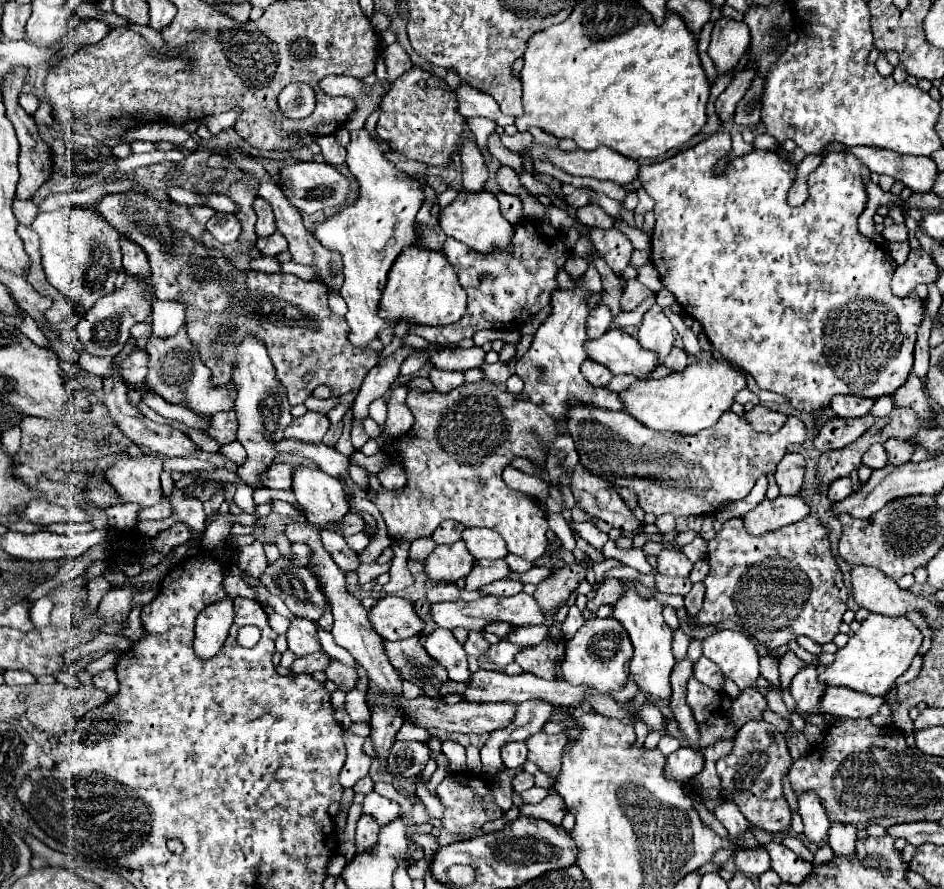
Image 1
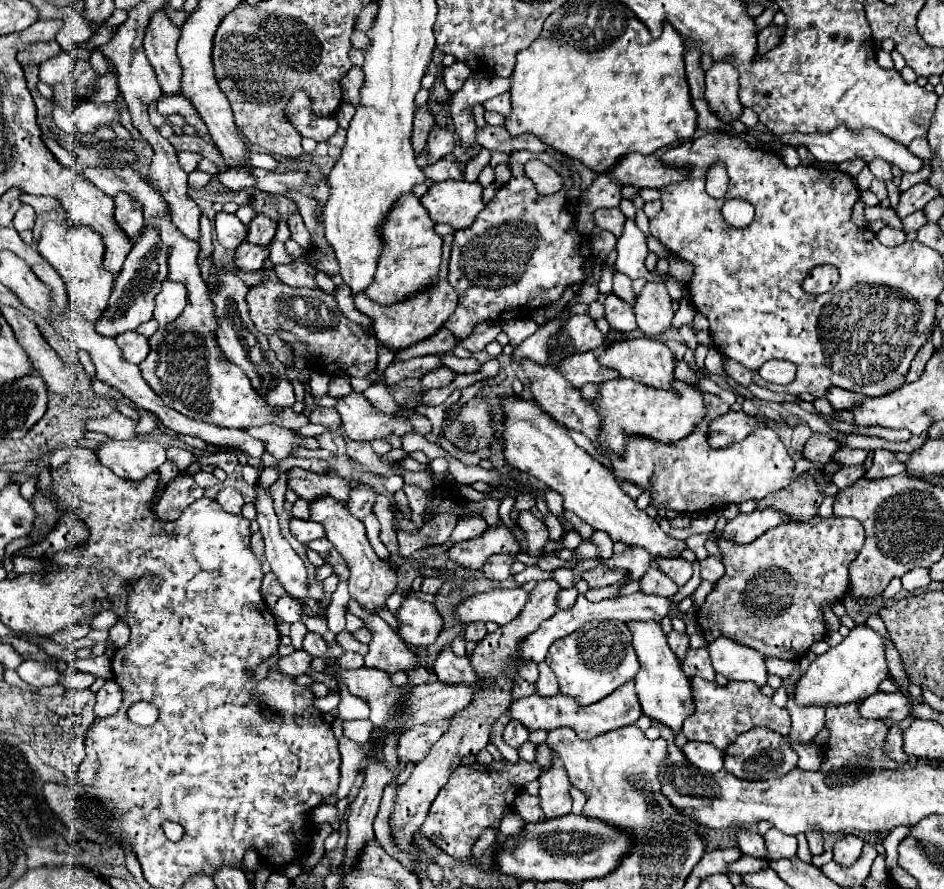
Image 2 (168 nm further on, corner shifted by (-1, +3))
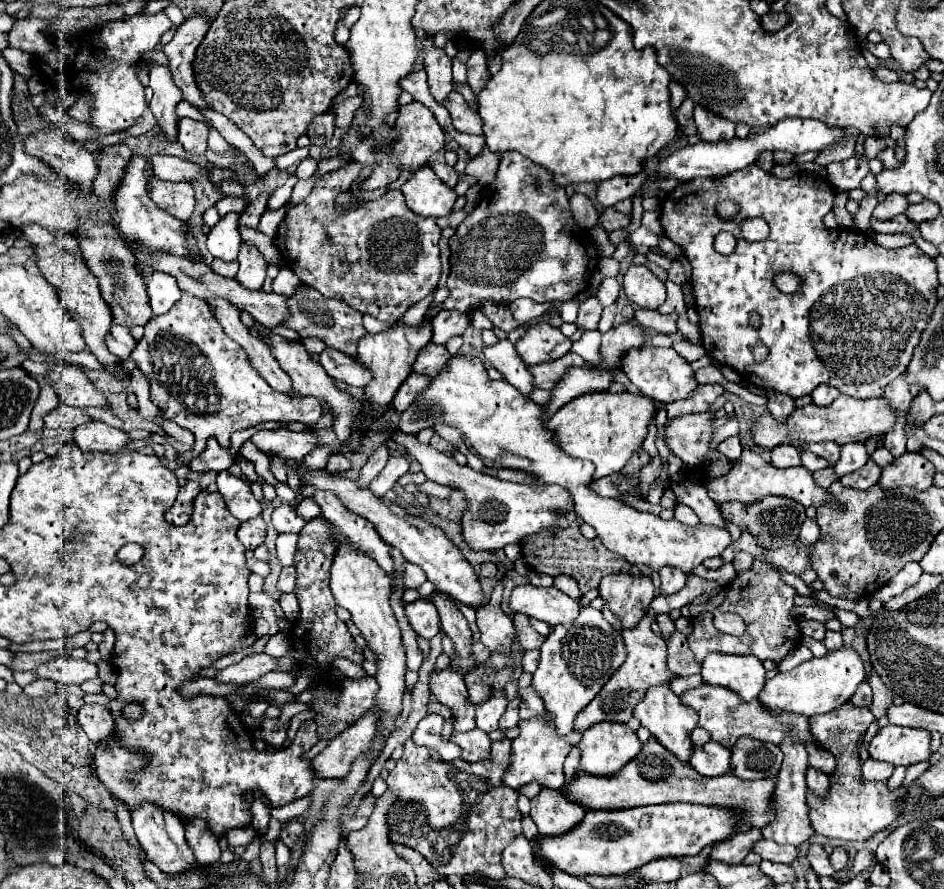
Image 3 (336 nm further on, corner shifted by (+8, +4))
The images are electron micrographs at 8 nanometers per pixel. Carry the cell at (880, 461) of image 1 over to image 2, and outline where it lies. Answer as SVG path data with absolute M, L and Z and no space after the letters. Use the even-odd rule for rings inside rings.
M840 447L836 453L834 453L834 461L842 463L842 465L862 465L868 457L868 451L864 449L850 449L850 447Z

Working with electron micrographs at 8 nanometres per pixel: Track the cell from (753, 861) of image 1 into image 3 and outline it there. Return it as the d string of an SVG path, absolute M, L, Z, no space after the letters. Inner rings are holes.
M785 738L781 744L781 752L785 754L781 770L777 774L777 786L771 794L771 804L787 804L787 808L779 808L775 814L775 820L761 828L763 838L771 838L779 844L793 844L799 846L807 842L815 830L811 830L809 822L809 806L807 806L807 786L805 786L805 772L807 772L807 750L803 742L795 742L791 738Z

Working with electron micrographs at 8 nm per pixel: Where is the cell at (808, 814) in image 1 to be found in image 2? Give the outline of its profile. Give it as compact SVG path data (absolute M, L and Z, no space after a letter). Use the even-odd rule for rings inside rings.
M808 831L806 839L810 845L810 853L820 855L822 853L822 831Z

